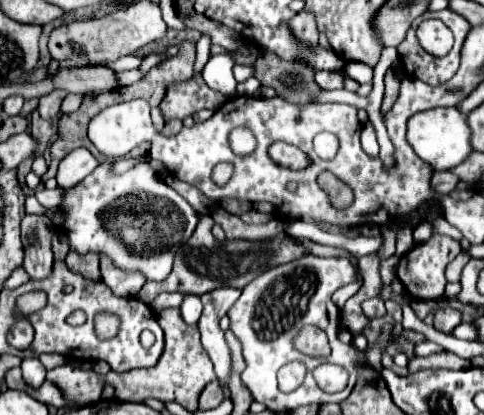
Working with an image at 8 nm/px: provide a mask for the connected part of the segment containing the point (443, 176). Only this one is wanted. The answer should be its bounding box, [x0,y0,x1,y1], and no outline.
[432,171,460,193]

